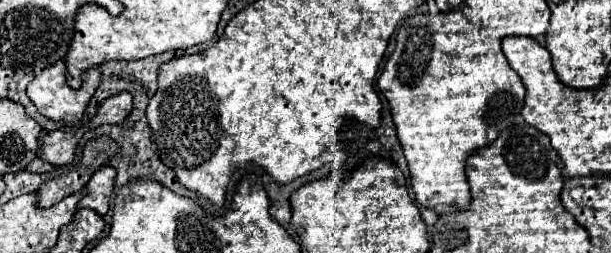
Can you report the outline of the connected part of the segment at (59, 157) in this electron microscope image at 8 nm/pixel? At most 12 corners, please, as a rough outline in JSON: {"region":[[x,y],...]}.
{"region":[[63,130],[41,140],[41,156],[57,166],[71,164],[77,136]]}

